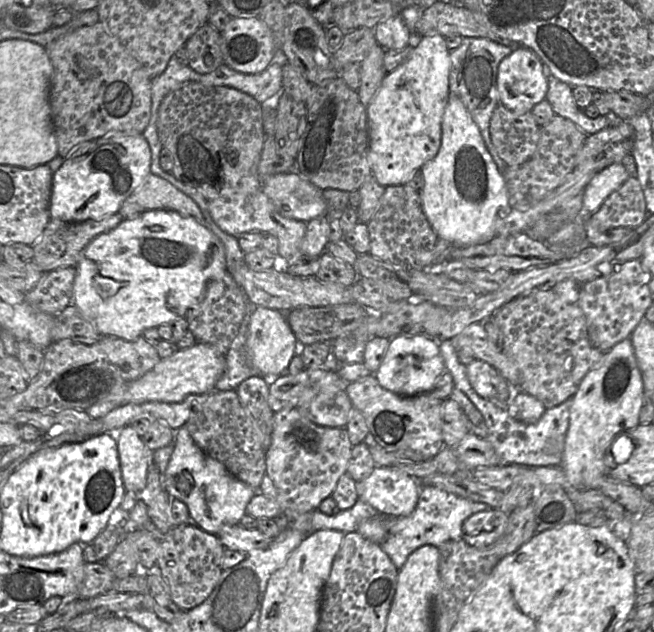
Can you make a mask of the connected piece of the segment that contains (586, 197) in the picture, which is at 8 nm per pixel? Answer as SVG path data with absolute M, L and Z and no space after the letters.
M623 163L611 164L596 173L583 190L584 215L596 212L605 199L618 189L629 176Z

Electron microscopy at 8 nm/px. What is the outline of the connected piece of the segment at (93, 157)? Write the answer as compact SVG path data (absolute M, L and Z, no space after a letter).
M110 133L77 146L53 174L50 216L65 222L99 221L119 213L123 202L151 174L151 151L140 135Z

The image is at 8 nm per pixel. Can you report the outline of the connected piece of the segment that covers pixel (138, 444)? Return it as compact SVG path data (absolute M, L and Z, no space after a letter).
M130 427L122 428L117 442L120 474L125 490L136 493L146 486L148 462L142 439Z

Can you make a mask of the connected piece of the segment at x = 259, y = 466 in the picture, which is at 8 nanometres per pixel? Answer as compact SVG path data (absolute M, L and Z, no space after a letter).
M212 390L199 395L189 395L184 400L191 413L184 424L195 445L207 456L221 462L227 471L259 490L266 475L266 447L262 432L255 419L242 406L236 390Z

